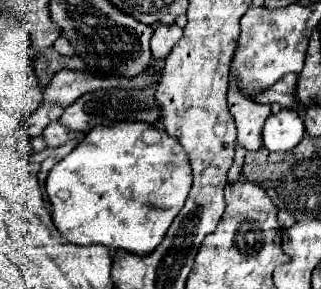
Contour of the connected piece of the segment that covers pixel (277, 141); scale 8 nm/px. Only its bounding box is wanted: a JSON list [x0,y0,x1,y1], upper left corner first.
[263,109,305,151]

